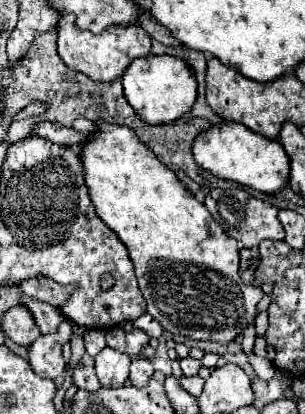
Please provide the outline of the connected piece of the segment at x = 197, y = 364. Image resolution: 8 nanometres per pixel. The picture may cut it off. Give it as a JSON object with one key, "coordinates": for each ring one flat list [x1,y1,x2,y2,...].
{"coordinates":[[187,356,187,358,183,358,179,362,179,366,181,366,181,370,183,370,185,376,195,376,199,372,199,368,201,368,201,360,195,360,195,358]]}

